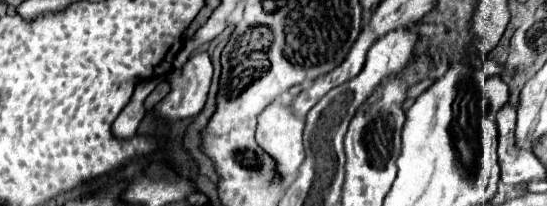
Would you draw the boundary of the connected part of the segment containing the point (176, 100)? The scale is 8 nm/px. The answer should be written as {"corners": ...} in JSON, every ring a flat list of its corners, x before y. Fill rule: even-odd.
{"corners":[[206,51,192,55,186,65,174,71,170,77,172,91,160,101,156,113,164,119,182,119,186,115,198,115,206,105,206,97,212,83,212,63]]}

